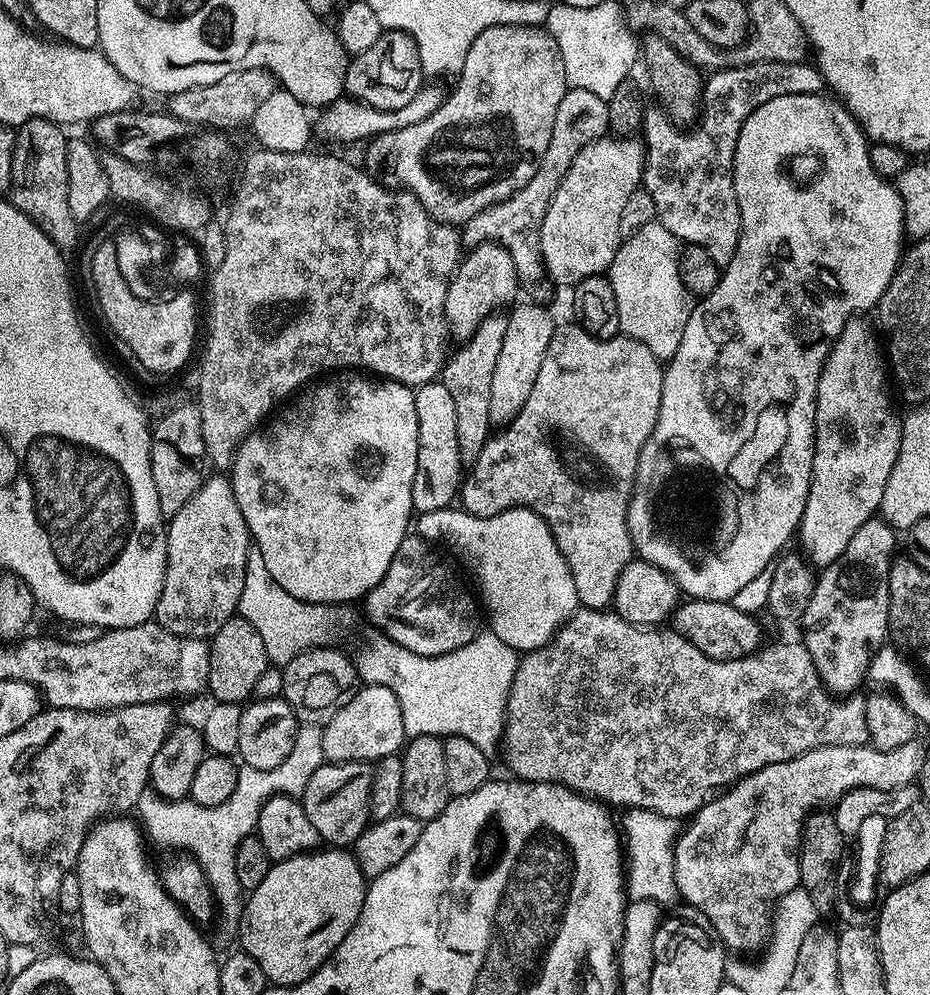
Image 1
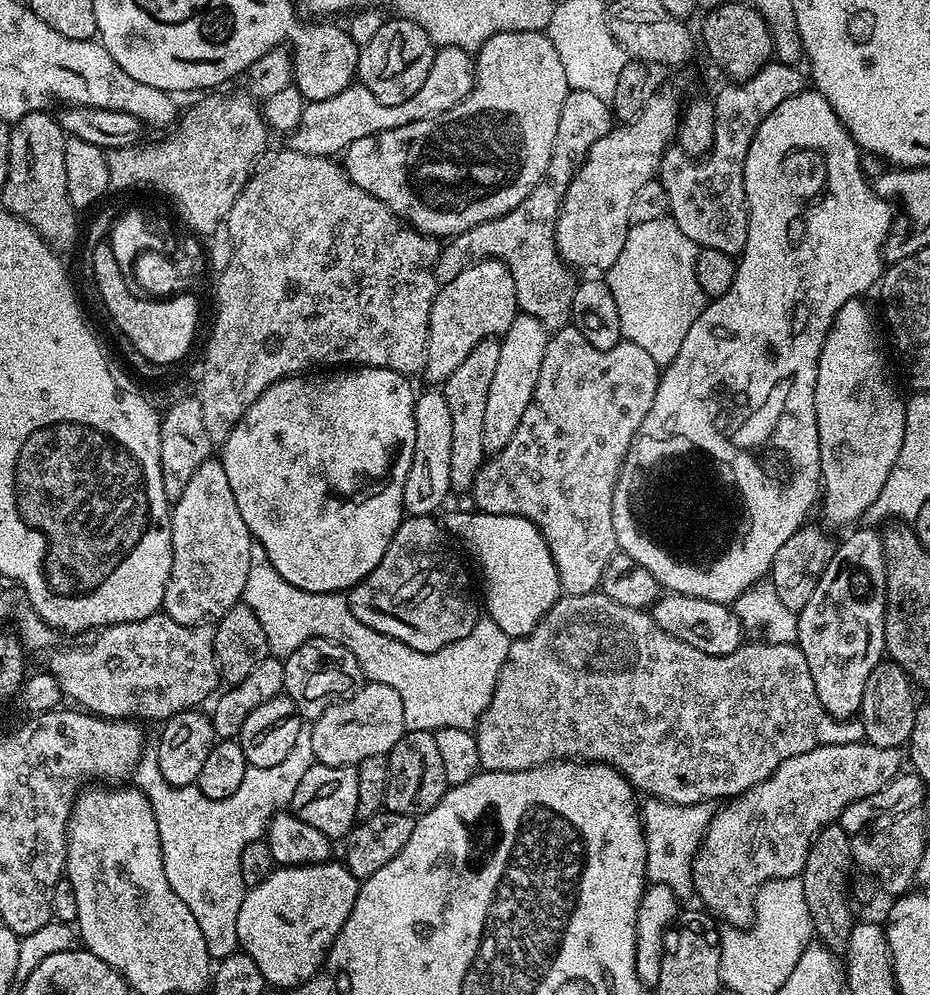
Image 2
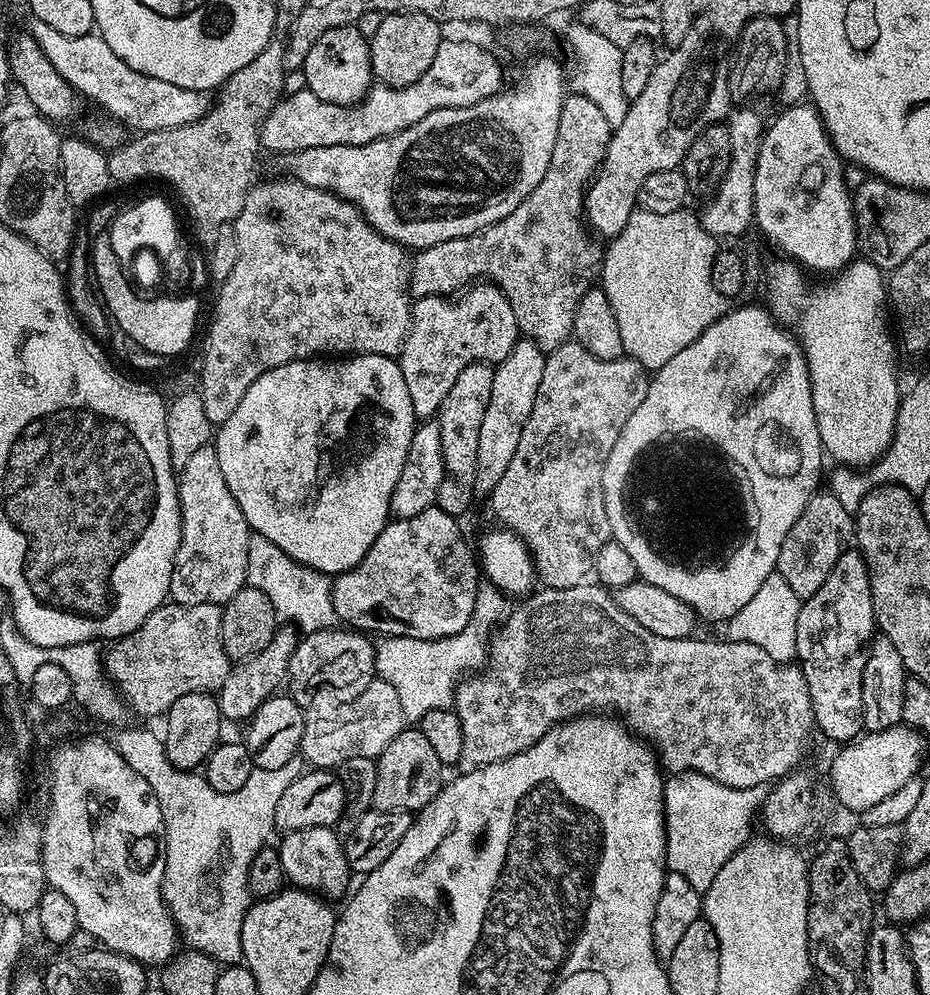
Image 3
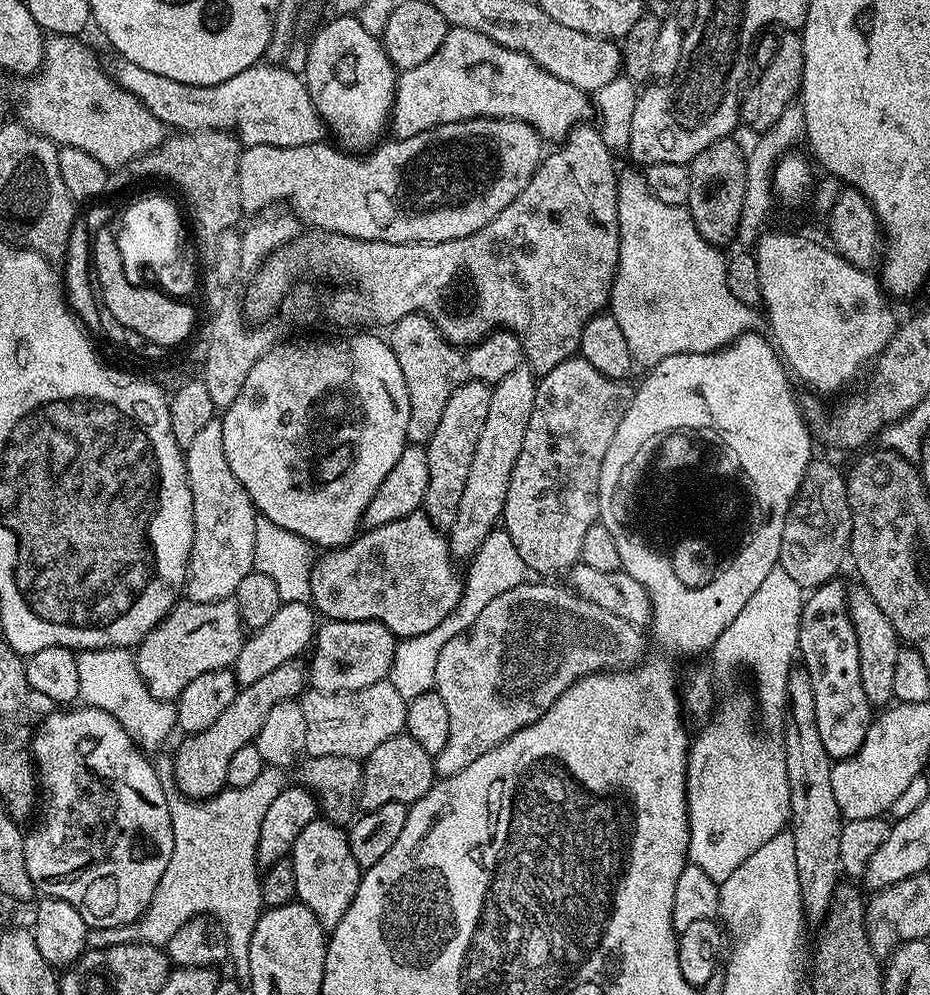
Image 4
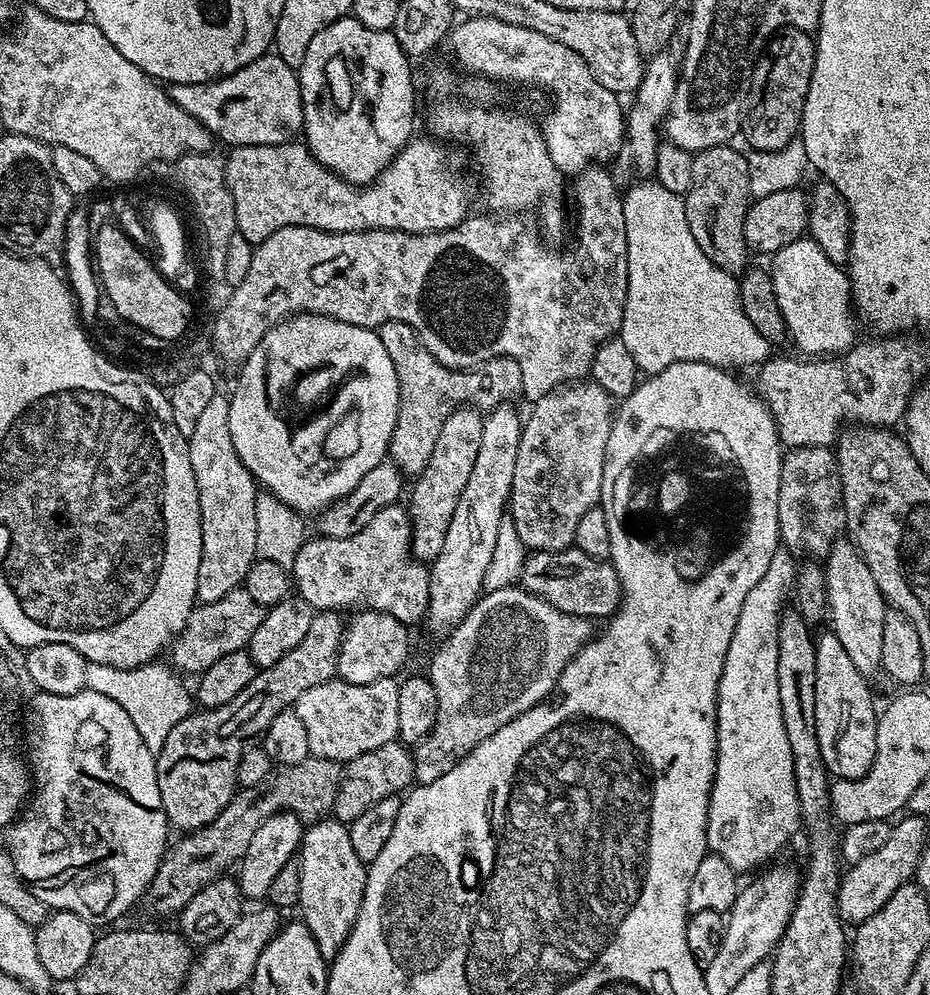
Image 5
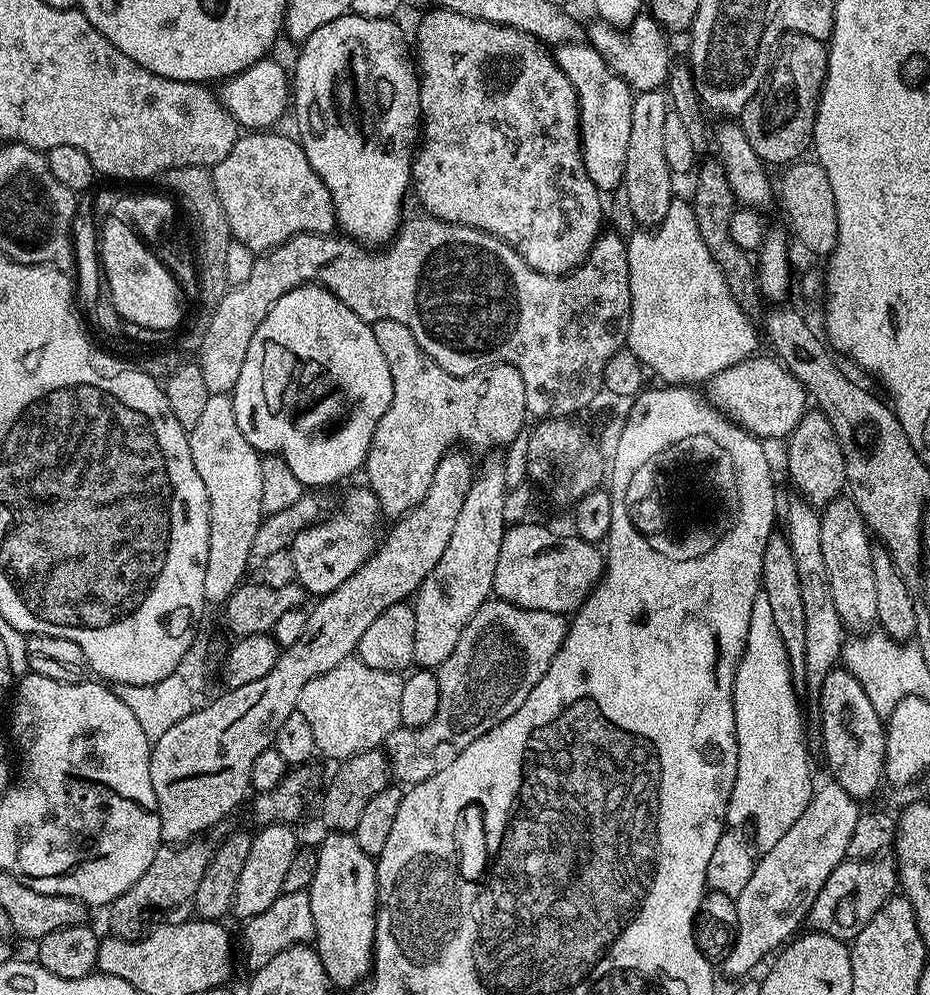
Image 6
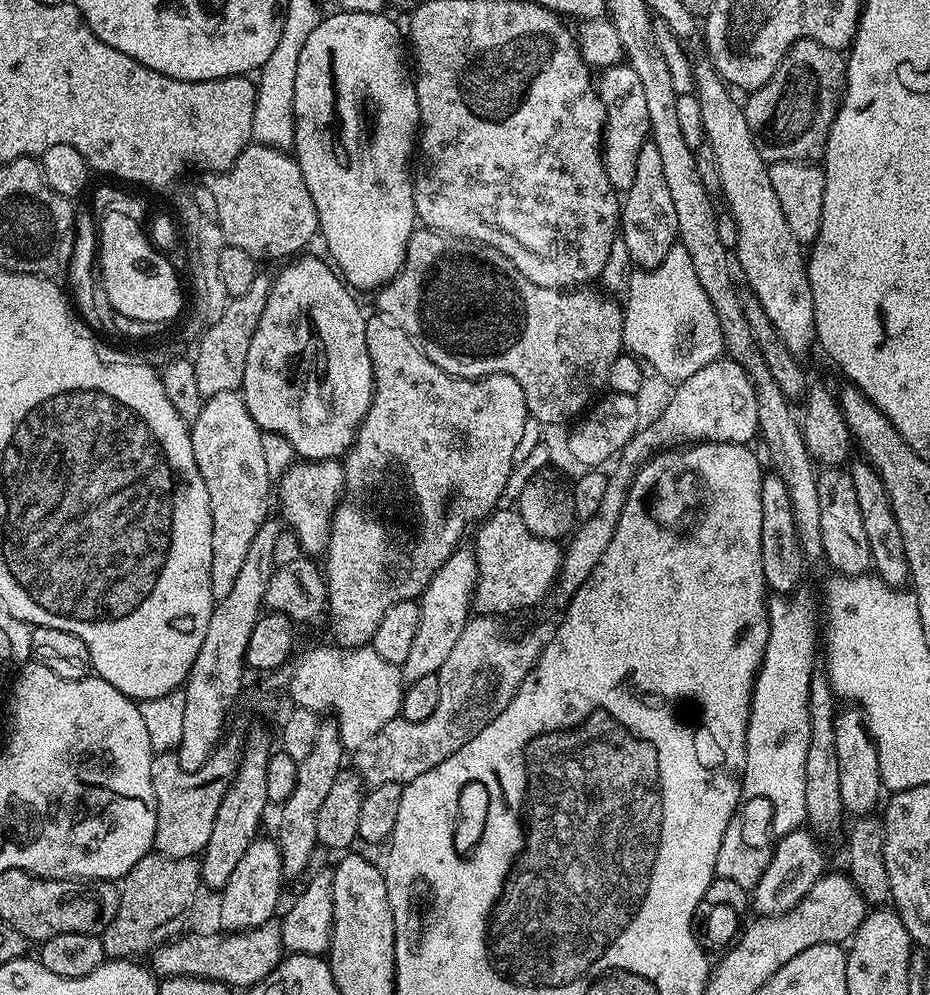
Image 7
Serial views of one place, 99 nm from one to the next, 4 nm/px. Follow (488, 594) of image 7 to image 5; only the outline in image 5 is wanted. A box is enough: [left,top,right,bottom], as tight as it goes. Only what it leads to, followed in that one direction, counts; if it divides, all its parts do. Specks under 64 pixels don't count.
[522,546,620,618]

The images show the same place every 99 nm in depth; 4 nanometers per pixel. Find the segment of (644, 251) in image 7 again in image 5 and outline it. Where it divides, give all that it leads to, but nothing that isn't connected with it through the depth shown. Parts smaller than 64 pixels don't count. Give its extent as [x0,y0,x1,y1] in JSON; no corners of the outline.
[626,51,677,178]

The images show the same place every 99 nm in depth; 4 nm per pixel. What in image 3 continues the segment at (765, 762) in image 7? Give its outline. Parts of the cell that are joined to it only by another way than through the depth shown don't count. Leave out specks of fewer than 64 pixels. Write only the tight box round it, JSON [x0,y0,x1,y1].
[664,571,802,894]

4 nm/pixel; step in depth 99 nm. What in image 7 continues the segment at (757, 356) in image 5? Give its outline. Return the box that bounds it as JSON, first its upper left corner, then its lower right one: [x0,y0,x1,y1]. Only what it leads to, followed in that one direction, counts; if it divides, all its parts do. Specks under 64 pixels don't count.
[622,242,725,385]

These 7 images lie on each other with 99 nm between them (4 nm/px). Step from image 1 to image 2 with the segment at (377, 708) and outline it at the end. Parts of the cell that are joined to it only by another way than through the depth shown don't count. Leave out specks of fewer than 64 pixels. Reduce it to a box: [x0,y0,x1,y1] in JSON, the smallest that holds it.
[310,683,406,766]

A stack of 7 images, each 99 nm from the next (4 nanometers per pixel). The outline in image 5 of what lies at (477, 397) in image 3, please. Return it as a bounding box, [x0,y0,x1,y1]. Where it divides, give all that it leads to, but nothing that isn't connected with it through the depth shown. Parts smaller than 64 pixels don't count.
[406,406,483,562]

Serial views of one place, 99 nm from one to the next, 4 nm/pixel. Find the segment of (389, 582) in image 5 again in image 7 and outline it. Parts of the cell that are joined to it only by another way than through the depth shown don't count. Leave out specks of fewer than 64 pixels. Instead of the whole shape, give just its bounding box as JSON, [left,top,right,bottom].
[278,460,344,558]

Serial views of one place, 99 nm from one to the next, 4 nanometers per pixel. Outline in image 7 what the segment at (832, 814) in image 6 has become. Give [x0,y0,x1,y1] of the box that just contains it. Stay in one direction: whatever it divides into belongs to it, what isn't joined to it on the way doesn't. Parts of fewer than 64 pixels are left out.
[750,829,825,916]

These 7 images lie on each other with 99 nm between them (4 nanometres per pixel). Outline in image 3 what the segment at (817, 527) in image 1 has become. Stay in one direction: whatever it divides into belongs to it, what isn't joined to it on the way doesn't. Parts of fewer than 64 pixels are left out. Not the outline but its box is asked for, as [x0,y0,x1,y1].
[766,258,902,470]

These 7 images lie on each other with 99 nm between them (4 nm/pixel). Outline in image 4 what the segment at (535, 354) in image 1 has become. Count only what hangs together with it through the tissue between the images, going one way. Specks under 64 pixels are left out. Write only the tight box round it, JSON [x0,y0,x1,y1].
[448,366,537,558]

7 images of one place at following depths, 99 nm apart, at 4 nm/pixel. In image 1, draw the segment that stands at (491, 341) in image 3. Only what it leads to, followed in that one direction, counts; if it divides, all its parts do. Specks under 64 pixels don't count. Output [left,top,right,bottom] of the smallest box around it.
[444,242,518,338]

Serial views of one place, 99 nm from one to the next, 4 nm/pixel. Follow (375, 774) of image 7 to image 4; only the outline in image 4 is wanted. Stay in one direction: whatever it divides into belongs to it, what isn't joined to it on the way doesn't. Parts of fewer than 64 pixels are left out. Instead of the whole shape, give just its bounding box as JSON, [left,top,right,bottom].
[434,582,645,777]

